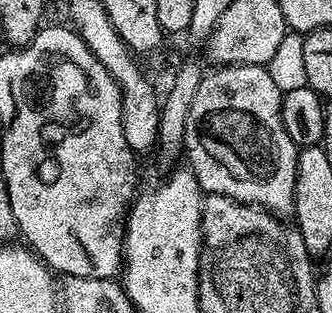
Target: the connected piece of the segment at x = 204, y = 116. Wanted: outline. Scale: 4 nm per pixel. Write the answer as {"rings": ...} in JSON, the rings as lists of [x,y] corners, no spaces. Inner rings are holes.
{"rings":[[[235,63],[233,65],[222,65],[214,72],[203,74],[200,81],[200,89],[196,89],[196,97],[192,101],[192,109],[188,109],[188,129],[186,130],[186,145],[184,148],[184,159],[190,163],[188,169],[195,175],[206,195],[226,195],[229,199],[235,199],[238,203],[252,203],[270,212],[277,217],[290,217],[294,214],[294,190],[296,189],[296,169],[298,168],[299,148],[288,137],[282,120],[282,97],[283,88],[278,88],[278,83],[266,72],[267,68],[262,65],[248,65],[247,63]]]}

